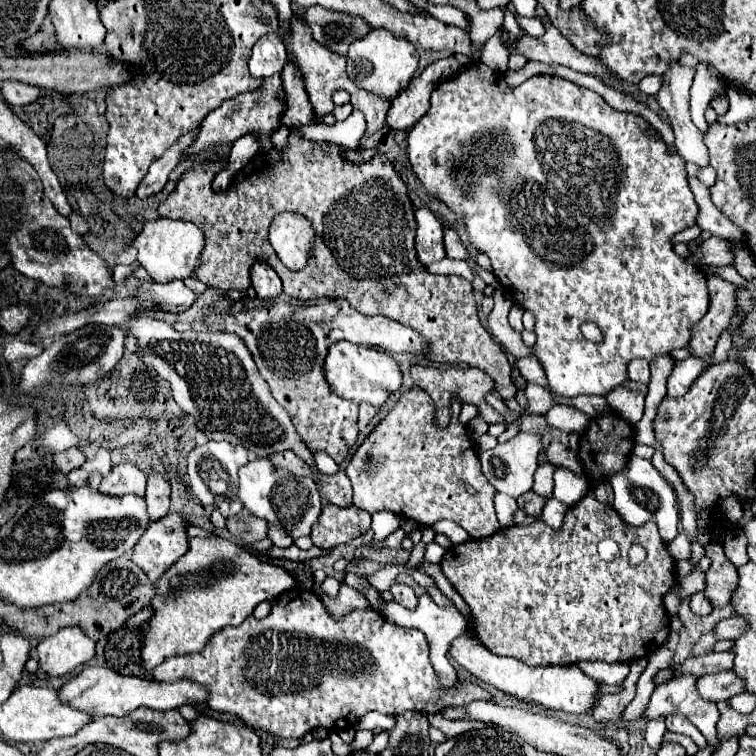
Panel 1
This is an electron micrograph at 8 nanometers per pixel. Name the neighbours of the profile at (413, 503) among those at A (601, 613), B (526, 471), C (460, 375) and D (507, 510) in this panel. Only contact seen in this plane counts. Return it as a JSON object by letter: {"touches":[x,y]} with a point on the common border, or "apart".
{"A":{"touches":[485,536]},"B":{"touches":[483,473]},"C":{"touches":[436,408]},"D":{"touches":[495,510]}}

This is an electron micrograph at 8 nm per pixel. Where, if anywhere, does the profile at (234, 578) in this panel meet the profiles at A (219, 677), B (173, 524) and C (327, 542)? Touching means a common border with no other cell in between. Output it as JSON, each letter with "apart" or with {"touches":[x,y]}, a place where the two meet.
{"A":{"touches":[206,646]},"B":{"touches":[174,562]},"C":"apart"}

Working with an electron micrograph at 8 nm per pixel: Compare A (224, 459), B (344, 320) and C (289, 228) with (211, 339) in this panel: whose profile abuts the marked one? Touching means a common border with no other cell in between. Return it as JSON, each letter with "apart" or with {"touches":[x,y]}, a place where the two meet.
{"A":{"touches":[233,444]},"B":{"touches":[267,384]},"C":"apart"}

